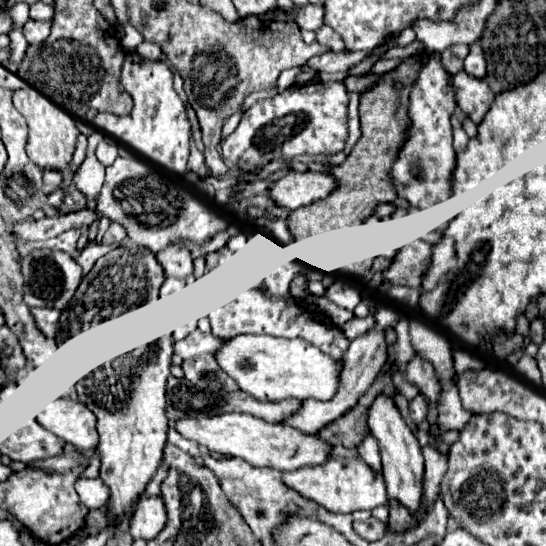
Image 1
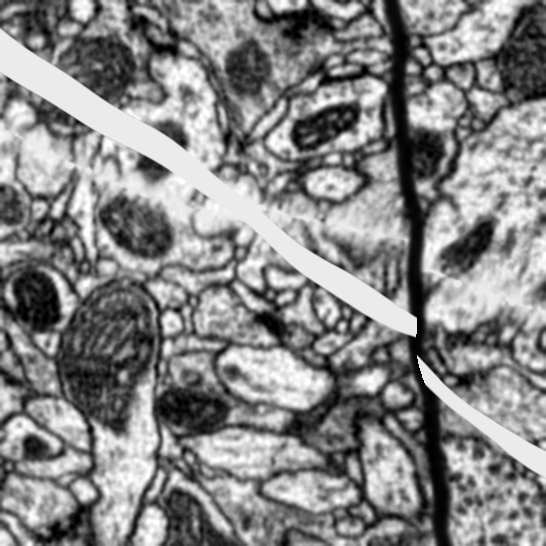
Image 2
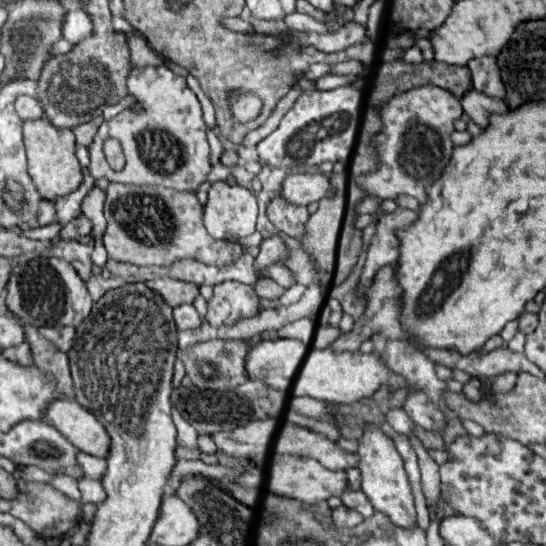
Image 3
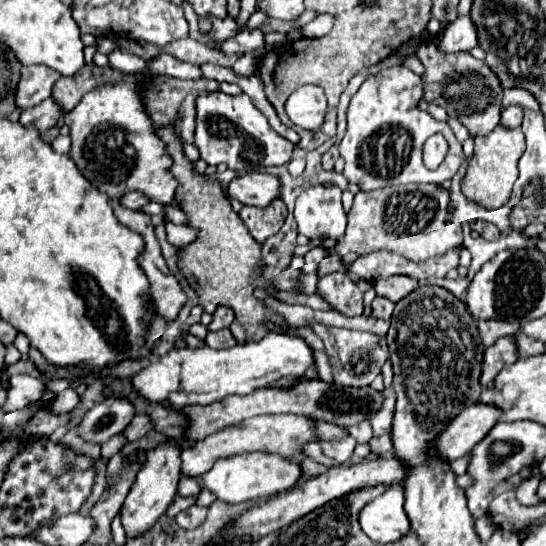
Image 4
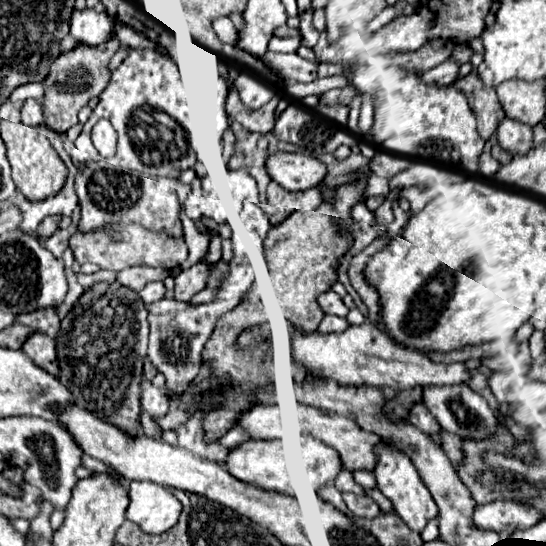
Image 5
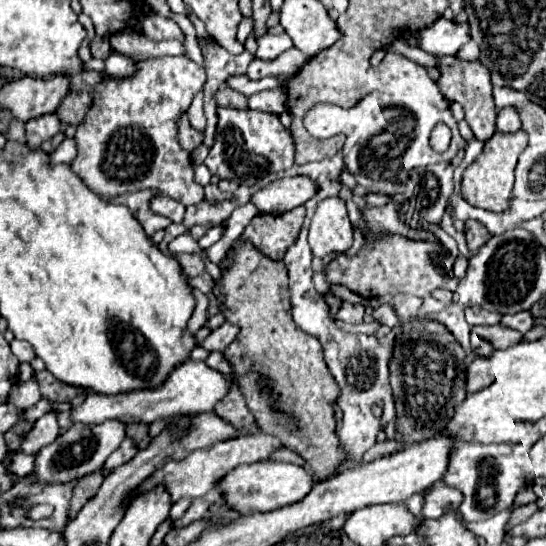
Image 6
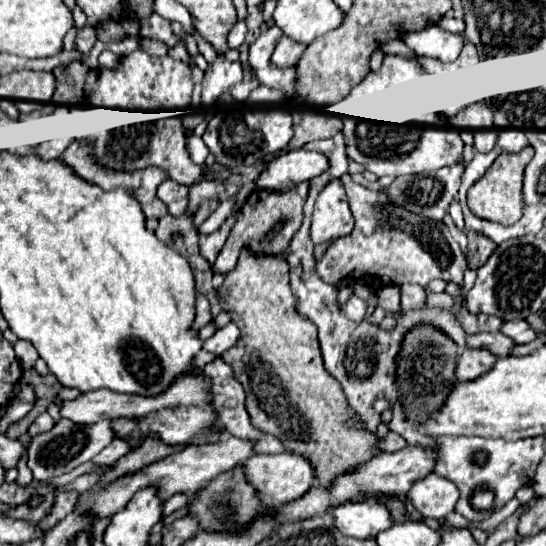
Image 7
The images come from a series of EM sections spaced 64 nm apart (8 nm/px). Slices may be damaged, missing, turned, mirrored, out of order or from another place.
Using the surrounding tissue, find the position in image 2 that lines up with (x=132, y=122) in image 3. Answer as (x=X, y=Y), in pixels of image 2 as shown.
(x=145, y=108)

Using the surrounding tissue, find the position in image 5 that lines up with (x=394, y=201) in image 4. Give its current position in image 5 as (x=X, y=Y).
(x=131, y=182)

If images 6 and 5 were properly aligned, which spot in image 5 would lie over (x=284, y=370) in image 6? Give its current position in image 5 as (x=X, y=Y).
(x=253, y=342)

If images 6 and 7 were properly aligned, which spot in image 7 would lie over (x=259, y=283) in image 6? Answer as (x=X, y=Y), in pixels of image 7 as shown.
(x=258, y=276)

